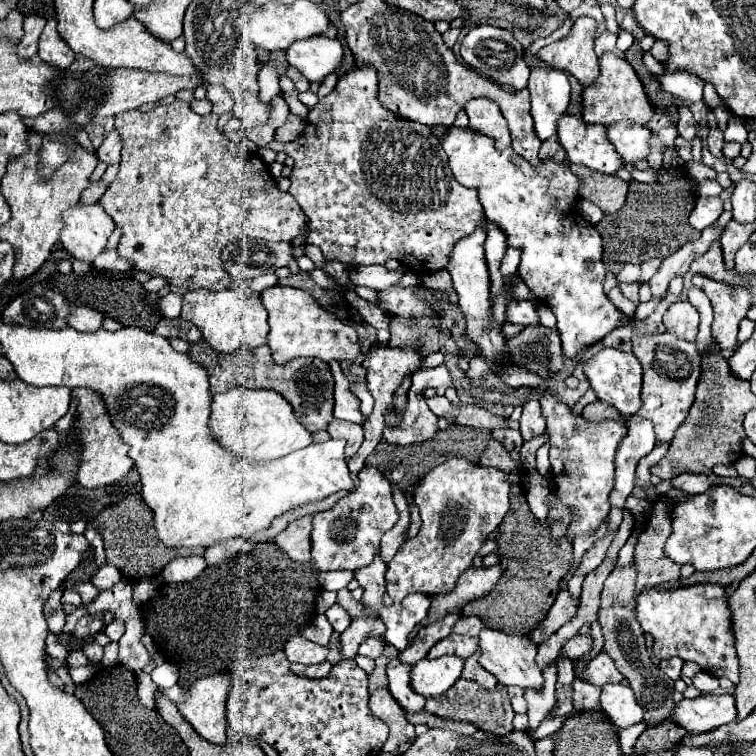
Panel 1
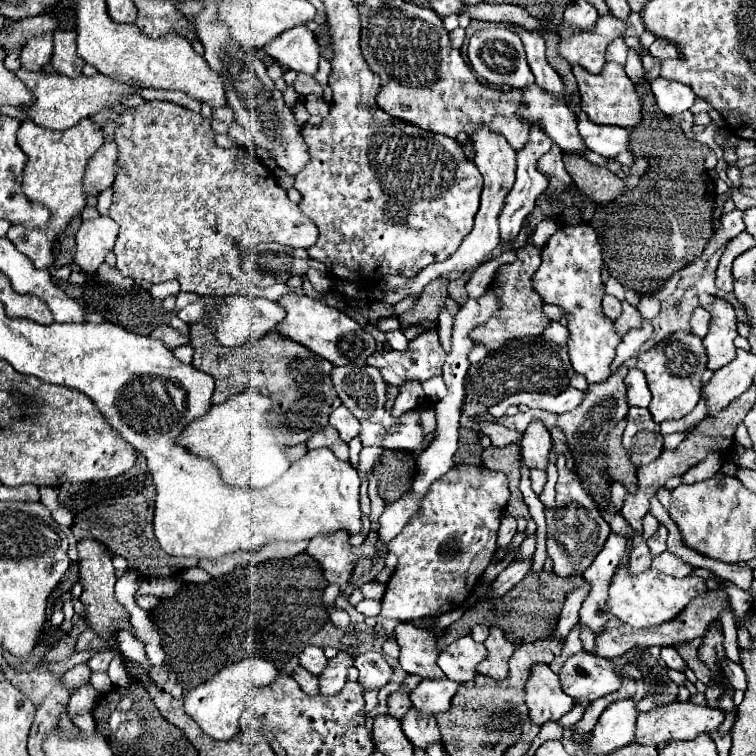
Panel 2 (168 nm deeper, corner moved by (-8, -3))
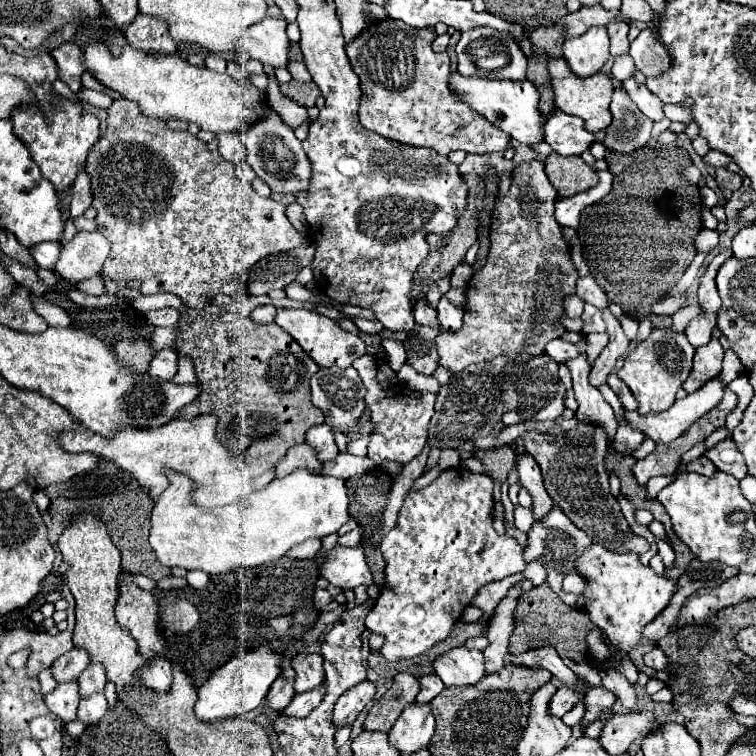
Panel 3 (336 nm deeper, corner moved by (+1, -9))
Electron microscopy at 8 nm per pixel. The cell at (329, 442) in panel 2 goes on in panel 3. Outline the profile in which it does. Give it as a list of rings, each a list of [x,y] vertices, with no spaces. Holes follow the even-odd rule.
[[[303,442],[303,444],[289,448],[287,454],[277,462],[277,478],[291,474],[295,468],[307,468],[311,472],[313,470],[321,472],[323,462],[319,462],[319,458],[315,458],[315,448],[307,446],[307,442]]]

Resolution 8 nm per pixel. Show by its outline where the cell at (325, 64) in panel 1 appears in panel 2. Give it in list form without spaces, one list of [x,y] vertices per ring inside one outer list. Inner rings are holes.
[[[294,26],[290,30],[284,30],[262,50],[284,68],[304,72],[310,76],[314,76],[314,72],[318,70],[320,46],[306,26]]]

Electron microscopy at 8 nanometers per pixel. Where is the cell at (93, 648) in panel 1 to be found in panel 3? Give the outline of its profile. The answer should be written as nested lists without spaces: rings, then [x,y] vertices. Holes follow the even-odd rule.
[[[91,662],[79,676],[79,692],[81,692],[81,696],[89,696],[93,692],[103,692],[105,682],[107,682],[107,676],[105,676],[103,666],[99,666],[97,662]]]

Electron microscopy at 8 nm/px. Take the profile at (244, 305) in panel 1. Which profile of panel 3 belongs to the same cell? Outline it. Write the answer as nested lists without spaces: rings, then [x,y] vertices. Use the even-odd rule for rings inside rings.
[[[267,304],[267,306],[257,306],[253,310],[253,316],[251,318],[253,318],[255,324],[265,326],[265,324],[271,324],[275,320],[275,316],[277,316],[277,308],[273,304]]]

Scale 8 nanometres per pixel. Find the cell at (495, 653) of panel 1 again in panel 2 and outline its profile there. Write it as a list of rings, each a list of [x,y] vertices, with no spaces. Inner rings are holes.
[[[546,664],[532,668],[532,676],[526,684],[526,704],[530,708],[530,720],[536,726],[546,722],[558,722],[572,710],[574,700],[562,692],[560,678]]]

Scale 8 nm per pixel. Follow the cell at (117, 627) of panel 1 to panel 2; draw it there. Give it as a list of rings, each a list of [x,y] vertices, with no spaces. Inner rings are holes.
[[[120,630],[120,632],[118,632],[118,642],[120,642],[120,652],[122,652],[128,660],[138,662],[138,664],[144,666],[146,670],[152,668],[152,664],[148,664],[148,658],[146,658],[146,654],[144,654],[144,644],[142,644],[140,640],[136,640],[136,638],[132,636],[132,632]]]

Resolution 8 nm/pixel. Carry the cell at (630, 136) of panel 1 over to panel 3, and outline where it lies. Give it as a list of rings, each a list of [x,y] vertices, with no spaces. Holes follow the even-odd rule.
[[[555,110],[545,124],[545,142],[561,156],[581,156],[595,142],[595,134],[585,130],[581,118]]]

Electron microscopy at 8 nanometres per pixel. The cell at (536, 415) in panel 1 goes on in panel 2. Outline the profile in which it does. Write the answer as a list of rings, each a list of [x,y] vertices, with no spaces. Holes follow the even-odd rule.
[[[532,422],[528,426],[528,430],[520,440],[520,448],[522,448],[522,460],[528,468],[538,468],[546,472],[546,466],[550,462],[552,440],[548,428],[542,422]]]

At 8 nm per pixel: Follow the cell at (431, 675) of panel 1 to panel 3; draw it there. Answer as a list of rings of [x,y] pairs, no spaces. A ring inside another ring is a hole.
[[[411,702],[389,730],[389,742],[399,752],[415,752],[427,748],[435,730],[433,704]]]

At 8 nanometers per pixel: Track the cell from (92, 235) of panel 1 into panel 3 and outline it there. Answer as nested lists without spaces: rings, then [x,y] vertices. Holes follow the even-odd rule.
[[[77,232],[73,240],[61,248],[55,270],[67,282],[79,284],[101,272],[109,248],[109,240],[101,232]]]

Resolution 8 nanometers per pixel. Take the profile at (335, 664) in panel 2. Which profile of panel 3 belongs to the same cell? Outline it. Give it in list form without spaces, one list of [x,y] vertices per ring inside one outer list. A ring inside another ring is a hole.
[[[321,682],[315,690],[307,690],[307,692],[303,692],[303,694],[297,694],[293,700],[291,700],[291,704],[283,710],[283,714],[287,714],[287,716],[295,716],[295,718],[303,718],[303,716],[307,716],[307,714],[311,714],[311,710],[315,708],[315,706],[319,706],[319,702],[323,700],[323,690],[325,690],[325,682]]]

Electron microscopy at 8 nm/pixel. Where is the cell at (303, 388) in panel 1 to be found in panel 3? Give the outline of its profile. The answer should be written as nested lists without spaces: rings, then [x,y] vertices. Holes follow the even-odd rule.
[[[223,314],[219,320],[205,320],[197,316],[191,324],[183,326],[177,334],[177,348],[189,354],[195,366],[197,380],[203,388],[201,396],[181,410],[181,418],[195,418],[199,414],[215,414],[219,418],[217,438],[235,452],[247,458],[247,462],[267,456],[267,466],[275,466],[277,460],[295,444],[305,440],[305,432],[323,422],[323,412],[311,402],[309,380],[319,370],[319,366],[301,350],[289,334],[285,334],[277,324],[259,326],[251,318],[241,318],[239,314]]]

